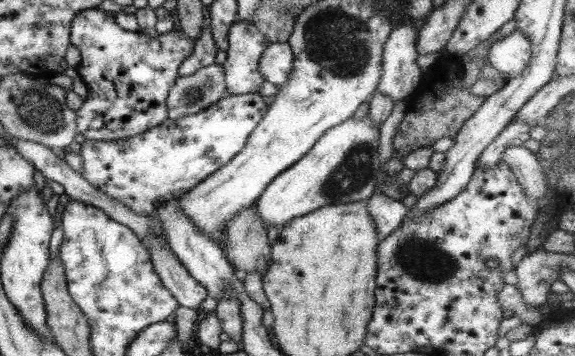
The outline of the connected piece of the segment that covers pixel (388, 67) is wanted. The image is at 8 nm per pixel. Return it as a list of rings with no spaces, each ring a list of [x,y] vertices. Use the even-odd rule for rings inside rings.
[[[414,24],[394,27],[383,48],[383,69],[376,92],[388,94],[393,103],[410,97],[425,75],[417,63],[416,33]]]

